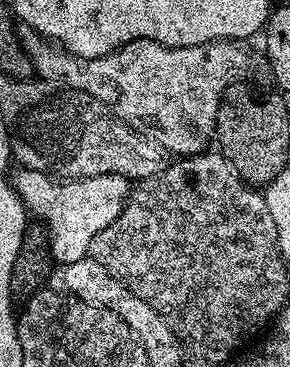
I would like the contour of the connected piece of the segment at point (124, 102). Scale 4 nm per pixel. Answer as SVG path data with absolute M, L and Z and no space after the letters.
M16 23L16 35L20 39L22 49L30 57L33 72L43 82L53 83L56 87L84 91L90 97L102 101L117 119L121 119L138 132L147 132L176 157L198 155L205 150L203 135L213 134L224 90L231 83L243 80L248 71L248 51L244 48L247 46L236 41L203 43L189 47L164 47L152 39L136 39L108 55L87 59L58 49L57 44L45 39L25 23Z

